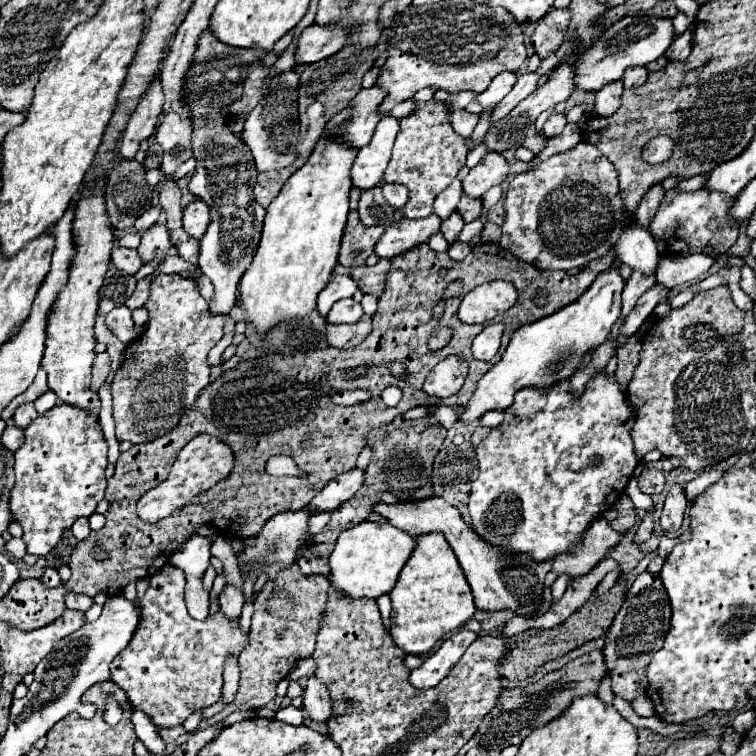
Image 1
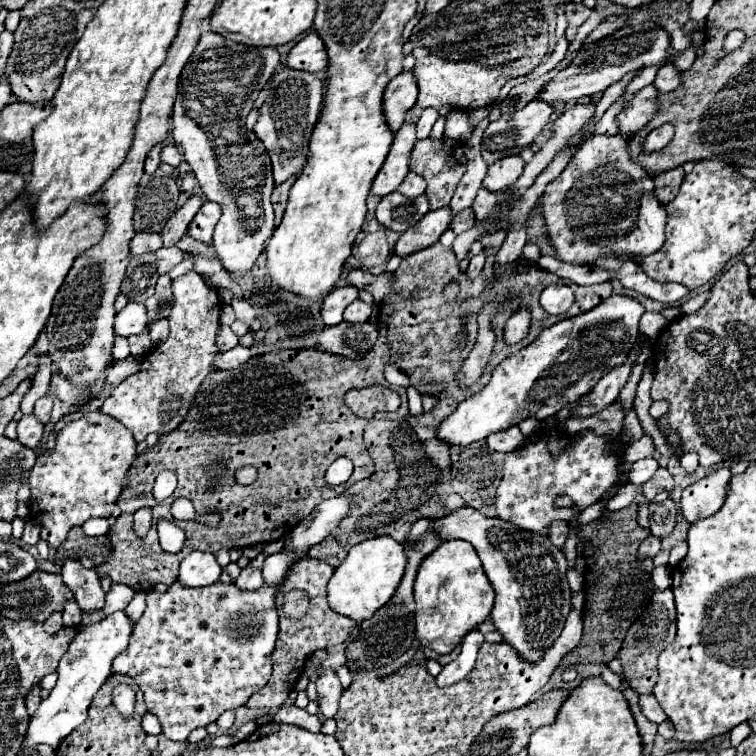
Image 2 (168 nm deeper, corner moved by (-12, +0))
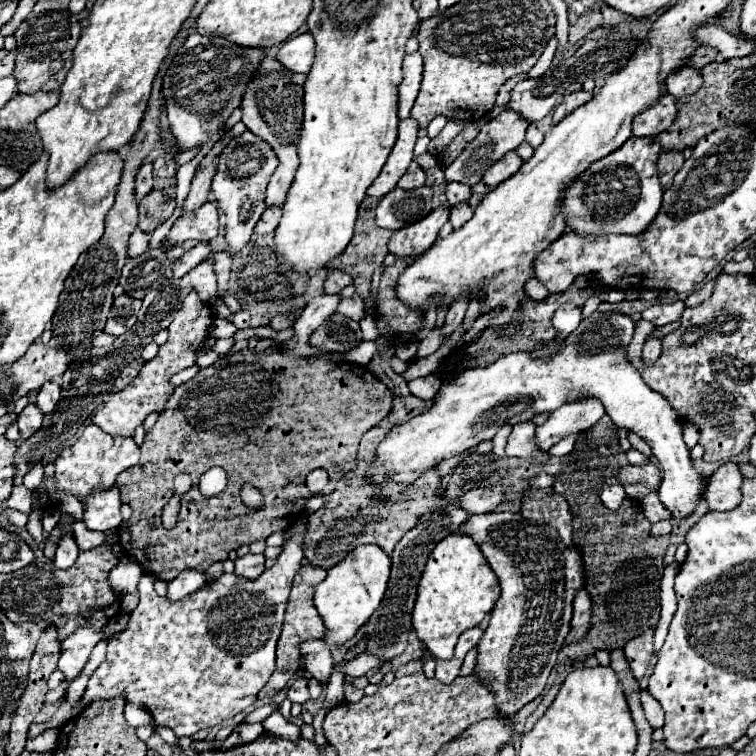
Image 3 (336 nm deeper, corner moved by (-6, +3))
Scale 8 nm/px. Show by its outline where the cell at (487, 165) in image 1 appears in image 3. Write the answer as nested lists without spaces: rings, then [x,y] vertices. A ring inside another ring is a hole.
[[[508,152],[504,158],[500,158],[496,164],[492,164],[486,174],[484,174],[484,184],[490,188],[496,188],[500,182],[504,182],[506,178],[510,178],[512,174],[518,172],[518,168],[522,166],[522,158],[518,156],[518,152]]]

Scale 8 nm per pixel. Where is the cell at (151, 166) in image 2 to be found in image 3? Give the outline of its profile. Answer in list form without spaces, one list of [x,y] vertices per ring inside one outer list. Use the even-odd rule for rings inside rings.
[[[142,164],[142,168],[136,174],[136,186],[134,186],[134,198],[136,202],[142,200],[142,196],[146,196],[152,190],[152,164]]]

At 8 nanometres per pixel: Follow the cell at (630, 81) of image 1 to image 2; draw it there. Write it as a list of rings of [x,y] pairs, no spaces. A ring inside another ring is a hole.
[[[664,63],[658,73],[656,79],[652,83],[658,91],[674,91],[680,85],[680,73],[676,67],[672,67],[670,63]]]

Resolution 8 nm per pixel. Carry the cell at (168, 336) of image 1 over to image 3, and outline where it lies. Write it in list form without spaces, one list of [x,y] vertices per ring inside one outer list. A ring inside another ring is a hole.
[[[192,290],[190,296],[186,296],[182,308],[176,312],[172,324],[168,326],[168,342],[160,346],[160,352],[156,358],[148,360],[140,374],[134,378],[132,384],[128,384],[124,390],[120,392],[114,392],[112,398],[108,402],[102,404],[102,408],[96,412],[96,416],[92,418],[92,422],[102,428],[104,432],[108,434],[114,434],[114,436],[132,436],[134,430],[144,422],[144,418],[154,412],[154,410],[162,410],[168,396],[172,394],[172,384],[170,384],[170,376],[174,376],[176,372],[184,370],[184,368],[190,368],[194,366],[194,360],[196,360],[196,352],[202,348],[206,336],[208,336],[208,330],[210,330],[210,324],[212,324],[214,316],[212,316],[212,308],[208,304],[204,304],[198,294]]]

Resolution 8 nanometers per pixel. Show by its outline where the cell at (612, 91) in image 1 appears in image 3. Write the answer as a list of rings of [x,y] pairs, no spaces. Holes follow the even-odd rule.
[[[666,94],[660,98],[660,102],[656,106],[638,114],[632,122],[634,136],[656,136],[660,132],[666,132],[676,120],[676,114],[678,114],[676,104],[678,104],[678,100],[670,94]]]

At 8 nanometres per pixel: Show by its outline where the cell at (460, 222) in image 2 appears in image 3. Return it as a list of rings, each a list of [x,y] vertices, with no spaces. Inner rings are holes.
[[[462,202],[462,204],[458,204],[458,206],[454,206],[454,208],[450,210],[450,222],[452,222],[454,228],[464,226],[472,216],[474,216],[474,210],[470,208],[468,202]]]

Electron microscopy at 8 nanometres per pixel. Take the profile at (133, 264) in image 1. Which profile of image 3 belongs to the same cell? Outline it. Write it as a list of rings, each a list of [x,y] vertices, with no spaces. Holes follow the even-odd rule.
[[[198,244],[194,246],[190,252],[186,252],[180,260],[172,262],[172,270],[174,270],[174,278],[182,278],[186,276],[192,268],[196,268],[200,262],[204,262],[210,256],[212,248],[210,244]]]

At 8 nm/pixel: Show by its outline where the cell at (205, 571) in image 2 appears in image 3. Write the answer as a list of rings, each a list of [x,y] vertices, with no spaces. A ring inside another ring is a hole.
[[[184,570],[172,582],[168,582],[166,598],[170,602],[178,602],[178,600],[182,600],[182,596],[188,596],[188,594],[196,592],[198,588],[202,588],[202,584],[206,584],[206,574],[196,572],[196,570]]]

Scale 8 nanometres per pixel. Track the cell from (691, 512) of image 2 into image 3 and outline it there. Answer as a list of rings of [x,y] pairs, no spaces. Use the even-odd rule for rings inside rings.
[[[726,462],[722,464],[708,480],[708,488],[704,494],[704,500],[708,502],[710,510],[734,510],[742,500],[742,480],[738,464]]]

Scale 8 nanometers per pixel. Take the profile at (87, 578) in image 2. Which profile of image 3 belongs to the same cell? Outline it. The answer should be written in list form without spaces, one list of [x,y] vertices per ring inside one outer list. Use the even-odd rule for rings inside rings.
[[[64,534],[58,542],[58,548],[56,548],[56,558],[54,558],[54,566],[58,568],[70,568],[76,558],[78,558],[78,544],[74,540],[72,534]]]

